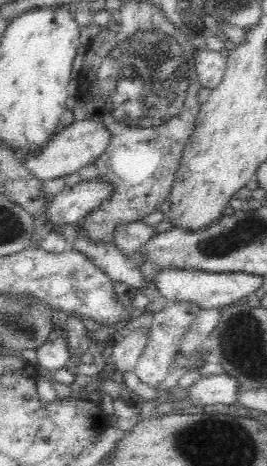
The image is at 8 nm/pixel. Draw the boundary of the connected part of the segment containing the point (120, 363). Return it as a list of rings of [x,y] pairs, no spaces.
[[[148,328],[124,333],[121,339],[116,341],[110,355],[115,369],[122,373],[134,372],[138,357],[146,348],[148,337]]]

